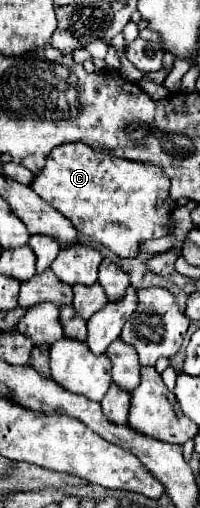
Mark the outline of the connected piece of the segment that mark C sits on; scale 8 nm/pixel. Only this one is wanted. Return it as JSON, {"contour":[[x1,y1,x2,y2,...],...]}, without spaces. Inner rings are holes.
{"contour":[[65,143,53,149,45,161,45,167,33,177,29,187,61,215,65,215,81,235,97,245,107,247,119,257,135,257,139,253,141,239,163,237,173,227,171,213,175,203,169,197,169,179,163,171,155,169,155,165,105,155,103,151,95,151,85,143]]}

